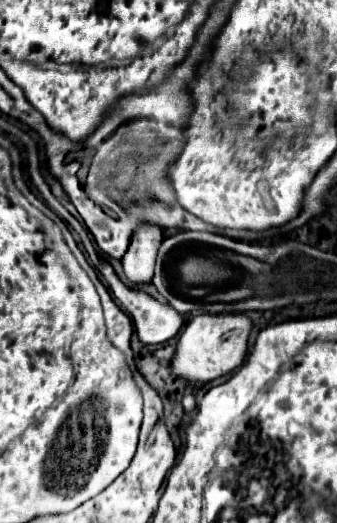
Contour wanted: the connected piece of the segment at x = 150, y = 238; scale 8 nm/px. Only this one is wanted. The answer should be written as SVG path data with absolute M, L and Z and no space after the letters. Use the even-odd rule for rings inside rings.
M140 224L140 228L132 232L132 244L122 258L124 272L132 284L146 284L152 280L156 252L162 240L162 228L156 228L156 224Z

